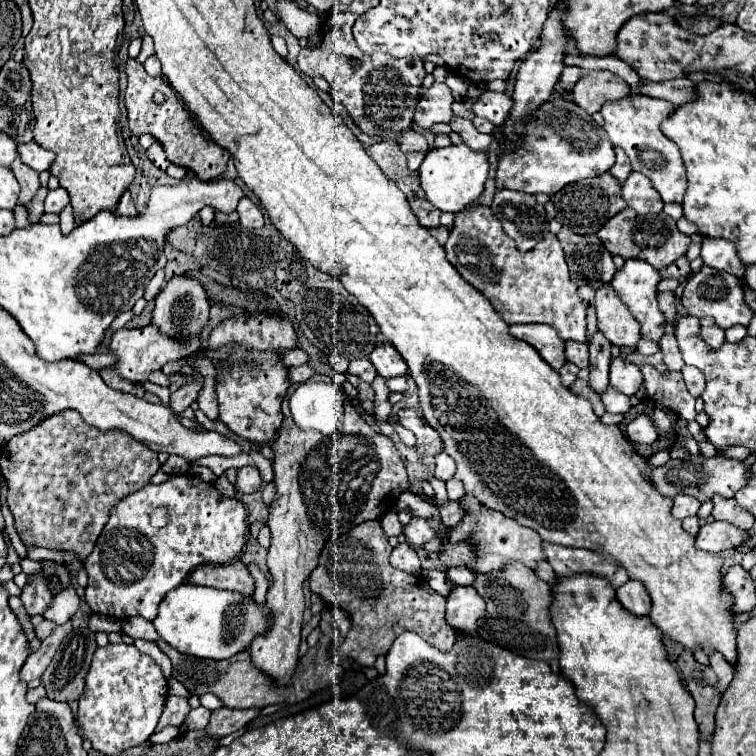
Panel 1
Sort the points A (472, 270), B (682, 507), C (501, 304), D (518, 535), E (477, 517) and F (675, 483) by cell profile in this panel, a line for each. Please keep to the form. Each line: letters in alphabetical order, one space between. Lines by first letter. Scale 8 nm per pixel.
A C
B
D E
F

